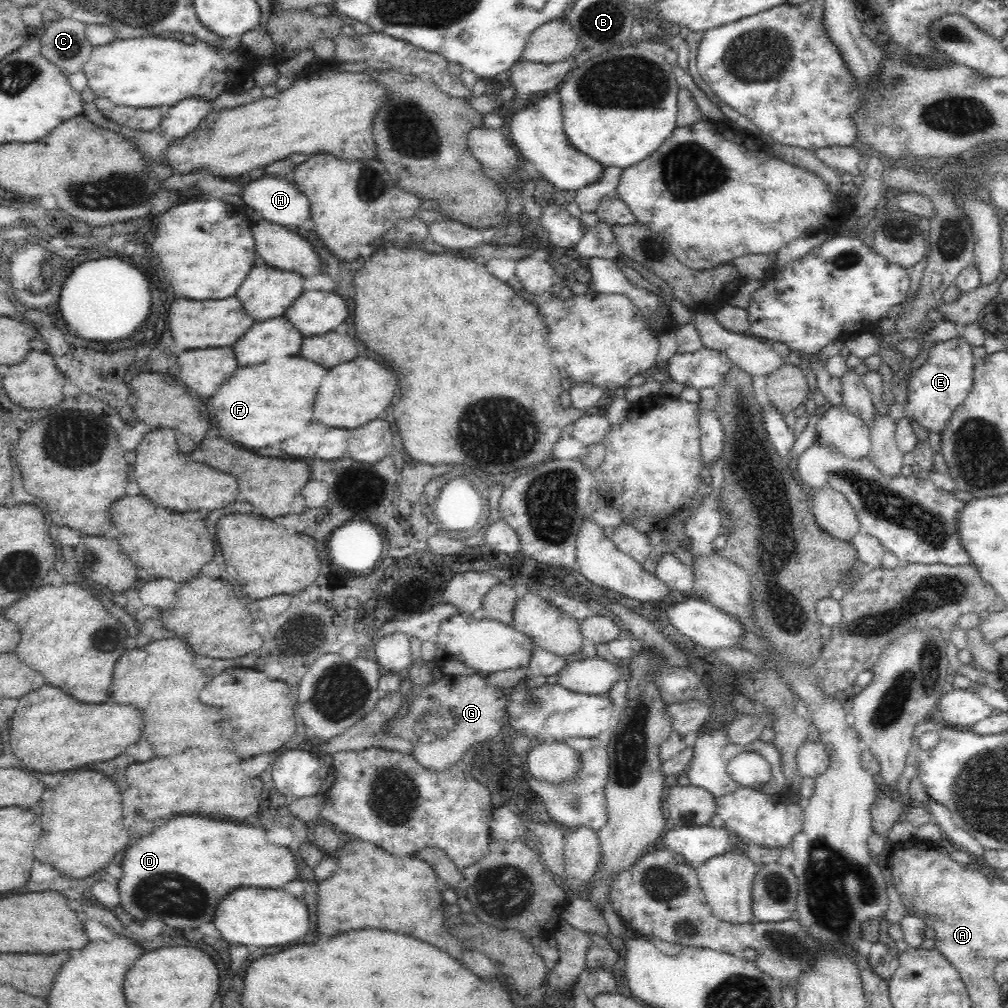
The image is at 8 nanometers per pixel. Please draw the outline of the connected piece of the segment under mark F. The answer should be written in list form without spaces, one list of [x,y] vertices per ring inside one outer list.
[[[300,356],[276,358],[276,360],[268,360],[264,364],[258,364],[258,366],[238,368],[220,386],[218,392],[214,392],[208,400],[203,400],[203,402],[210,404],[216,410],[214,416],[218,420],[222,438],[226,438],[230,442],[238,442],[238,444],[248,446],[248,448],[264,448],[264,446],[284,442],[290,436],[296,436],[298,432],[302,432],[310,424],[314,398],[316,398],[316,392],[318,392],[318,386],[322,382],[324,374],[326,374],[326,370],[320,364],[314,364],[314,362],[304,360]]]

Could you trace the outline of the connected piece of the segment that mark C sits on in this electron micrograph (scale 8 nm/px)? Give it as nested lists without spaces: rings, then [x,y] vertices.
[[[62,16],[50,20],[40,30],[40,54],[66,76],[82,71],[94,46],[84,35],[83,22]]]

